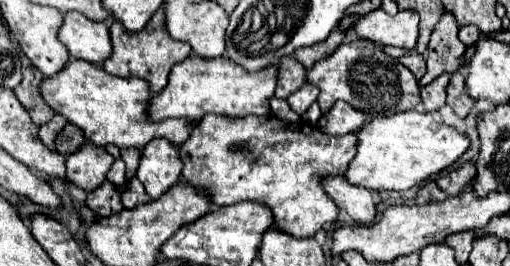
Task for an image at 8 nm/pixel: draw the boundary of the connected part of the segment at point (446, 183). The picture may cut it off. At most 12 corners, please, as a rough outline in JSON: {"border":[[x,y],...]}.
{"border":[[474,162],[436,180],[448,196],[458,196],[476,176]]}

